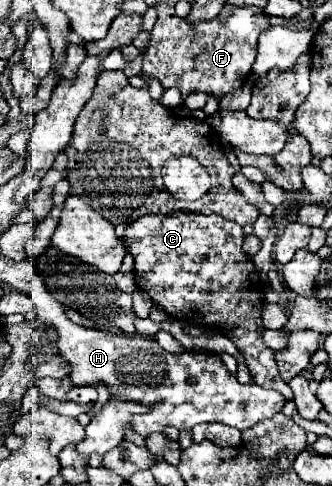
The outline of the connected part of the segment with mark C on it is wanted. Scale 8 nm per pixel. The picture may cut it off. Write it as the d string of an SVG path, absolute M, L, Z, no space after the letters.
M175 211L169 215L143 215L135 219L125 229L125 245L135 257L135 277L137 287L147 291L153 299L153 303L161 305L173 319L179 321L191 321L201 327L229 327L229 339L237 343L235 347L243 353L247 367L253 375L253 381L265 389L275 389L285 399L293 399L293 391L287 383L283 383L273 349L265 347L259 339L261 331L265 329L261 325L261 311L263 311L263 285L261 279L253 267L253 261L245 257L241 245L243 245L243 229L237 223L229 223L221 215L201 215L201 213L189 213L189 211Z

